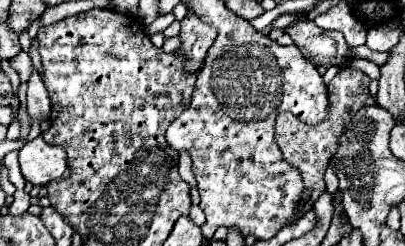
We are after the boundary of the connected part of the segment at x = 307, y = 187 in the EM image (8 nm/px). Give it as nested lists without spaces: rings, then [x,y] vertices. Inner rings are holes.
[[[340,70],[336,74],[336,78],[328,84],[328,94],[330,94],[330,116],[324,124],[320,126],[308,126],[291,112],[282,112],[276,118],[276,144],[282,152],[282,156],[286,158],[286,162],[290,162],[292,166],[296,166],[302,176],[304,176],[304,196],[302,196],[302,204],[298,208],[298,212],[294,214],[292,222],[306,210],[312,208],[314,200],[326,190],[324,186],[324,172],[328,166],[328,160],[336,153],[338,141],[343,133],[343,128],[350,123],[351,116],[360,110],[366,104],[372,104],[374,98],[368,96],[368,82],[370,78],[362,72],[356,70]],[[348,100],[352,100],[352,106],[348,108]]]

